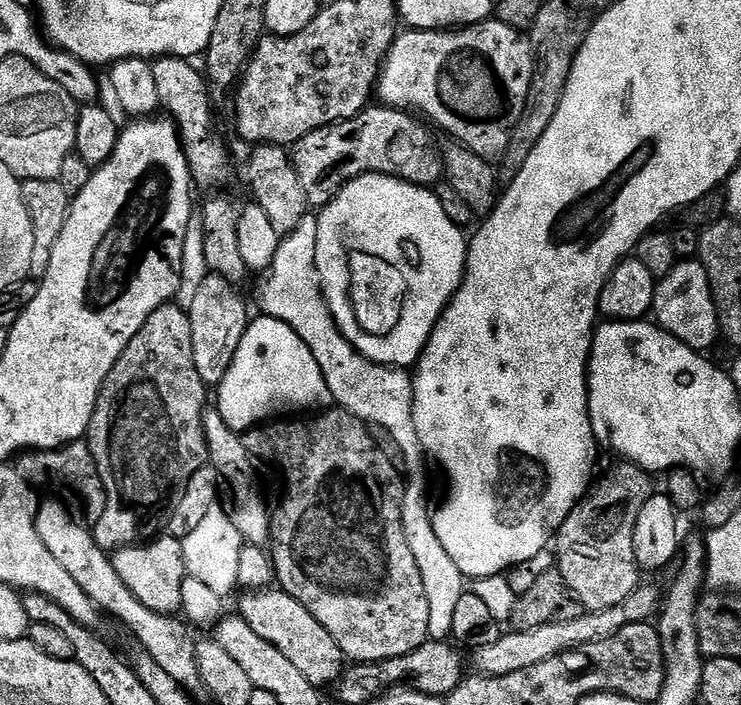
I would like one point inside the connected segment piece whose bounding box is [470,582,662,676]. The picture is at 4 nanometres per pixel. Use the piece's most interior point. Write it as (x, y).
(514, 650)

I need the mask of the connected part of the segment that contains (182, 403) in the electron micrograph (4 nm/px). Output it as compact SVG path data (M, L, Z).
M176 302L163 304L146 318L142 330L134 334L118 362L114 362L106 382L100 387L88 427L86 443L94 454L96 472L106 494L104 510L94 520L96 541L105 552L111 554L117 548L147 542L161 535L182 494L186 494L190 478L208 464L208 447L202 430L207 400L209 403L209 389L198 374L198 366L194 366L194 342L188 313Z

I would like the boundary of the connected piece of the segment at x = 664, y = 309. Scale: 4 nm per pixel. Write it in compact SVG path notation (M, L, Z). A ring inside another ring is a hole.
M681 259L669 273L658 280L651 315L655 323L686 346L697 350L708 350L720 336L720 319L716 313L708 275L699 259Z

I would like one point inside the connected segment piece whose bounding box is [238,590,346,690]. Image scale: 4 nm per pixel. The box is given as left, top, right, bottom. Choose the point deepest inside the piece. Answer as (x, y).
(283, 621)

